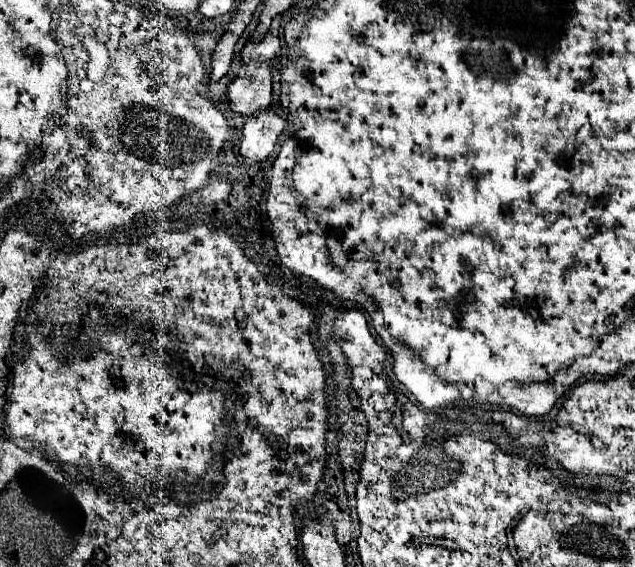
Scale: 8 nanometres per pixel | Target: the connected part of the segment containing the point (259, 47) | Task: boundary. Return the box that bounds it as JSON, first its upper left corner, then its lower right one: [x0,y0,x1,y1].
[227,16,281,116]

